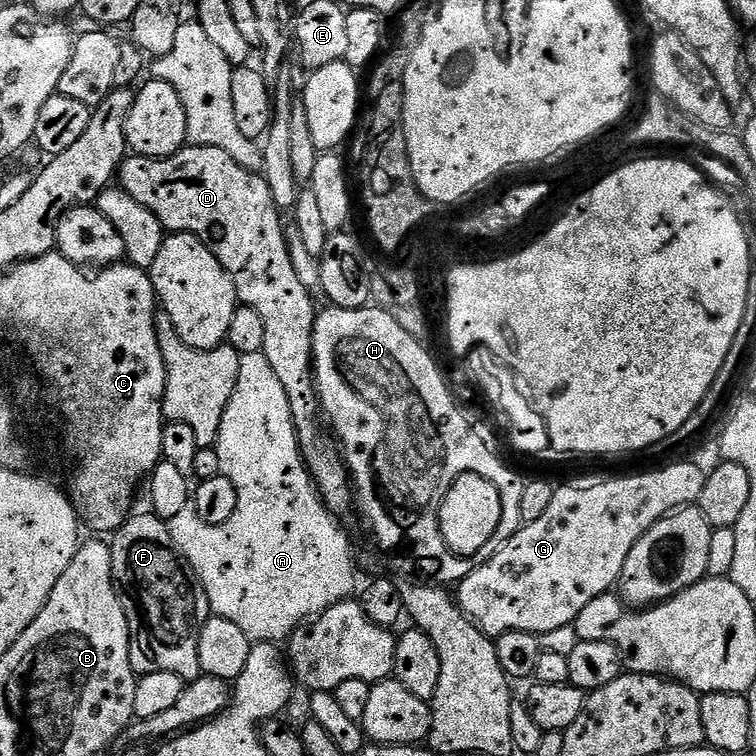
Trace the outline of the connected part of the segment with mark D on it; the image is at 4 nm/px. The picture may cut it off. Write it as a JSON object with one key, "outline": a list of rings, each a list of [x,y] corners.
{"outline":[[[185,146],[174,155],[164,156],[160,160],[129,155],[120,165],[118,184],[136,202],[142,202],[142,206],[149,208],[169,233],[189,232],[212,251],[214,258],[218,258],[234,282],[237,301],[243,307],[258,310],[266,326],[264,357],[270,366],[274,366],[274,374],[278,374],[278,380],[286,390],[292,420],[296,424],[296,436],[300,439],[300,454],[312,473],[317,489],[324,490],[327,484],[340,484],[344,476],[346,480],[346,465],[338,451],[337,441],[320,429],[320,420],[316,417],[316,412],[318,414],[321,411],[321,404],[312,367],[312,331],[316,325],[318,308],[312,305],[312,296],[304,285],[305,277],[300,276],[292,260],[288,240],[284,237],[284,224],[280,221],[281,209],[277,208],[263,175],[259,171],[244,168],[221,148]]]}

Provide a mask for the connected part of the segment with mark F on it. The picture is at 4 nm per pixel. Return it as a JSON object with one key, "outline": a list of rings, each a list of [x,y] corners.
{"outline":[[[155,514],[136,516],[124,521],[124,525],[111,537],[112,578],[116,581],[116,593],[120,595],[122,610],[130,630],[130,662],[137,674],[165,672],[178,674],[185,682],[201,676],[198,662],[198,638],[202,626],[208,620],[210,609],[206,590],[201,586],[196,571],[187,564],[170,538],[167,523]]]}

